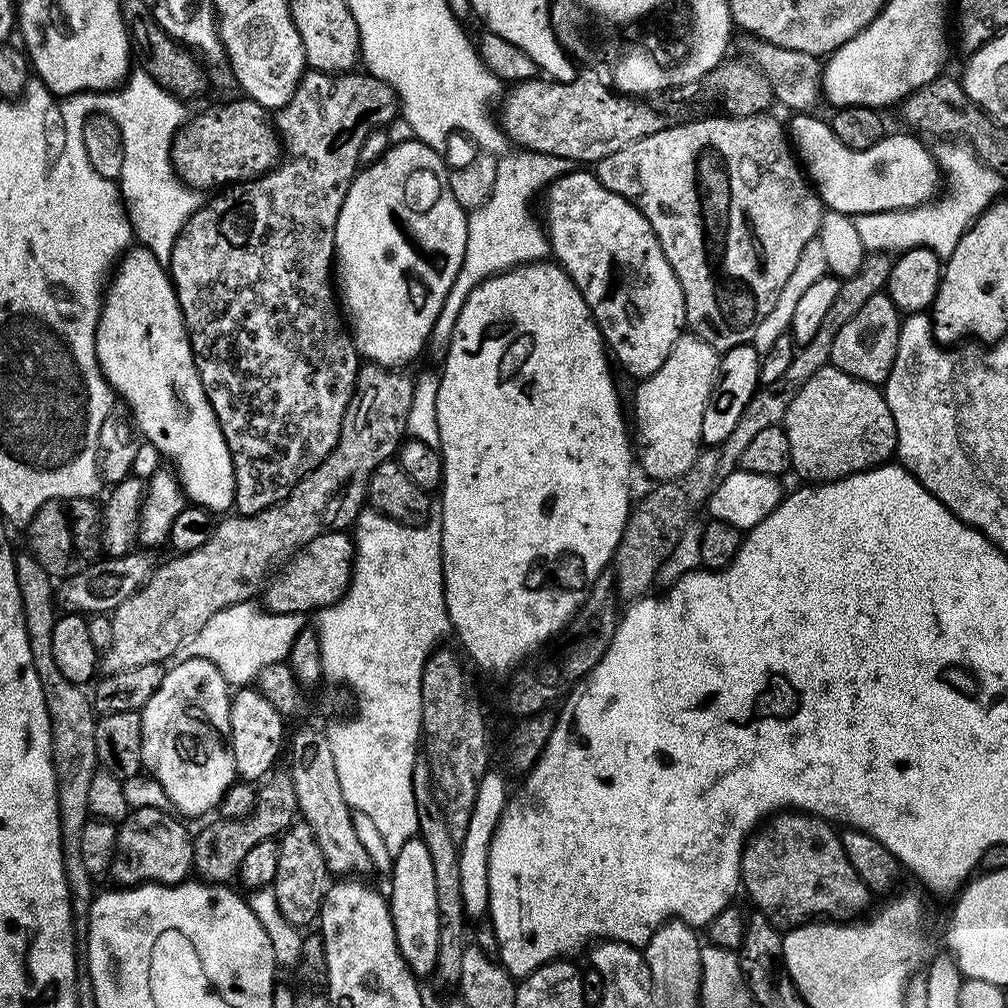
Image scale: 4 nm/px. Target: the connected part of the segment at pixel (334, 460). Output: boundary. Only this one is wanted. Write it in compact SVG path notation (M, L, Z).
M361 363L360 370L356 373L356 389L342 418L340 441L314 471L306 473L292 487L292 493L285 500L280 500L274 506L253 516L225 515L221 519L225 520L221 524L219 521L213 527L210 542L206 542L206 546L198 546L198 550L173 555L173 560L166 564L161 563L134 595L118 605L110 616L112 641L102 652L102 668L105 673L134 670L134 666L150 666L171 661L171 656L183 644L191 645L195 641L202 626L206 626L206 622L210 622L214 614L235 604L249 603L253 599L252 595L256 591L257 595L265 587L266 581L273 575L271 572L275 564L283 565L289 557L324 532L344 530L355 525L357 516L366 504L368 480L374 474L374 470L382 466L382 462L393 459L399 453L406 436L407 418L415 386L413 377L403 376L402 373L403 371L384 368L380 364Z

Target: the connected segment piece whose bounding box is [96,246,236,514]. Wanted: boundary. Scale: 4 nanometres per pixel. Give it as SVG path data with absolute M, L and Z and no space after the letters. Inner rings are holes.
M133 247L115 265L96 327L96 353L104 379L113 393L117 397L124 396L128 403L127 409L132 413L139 435L147 443L153 444L169 465L176 467L187 499L213 514L227 513L236 498L232 455L200 381L184 325L184 315L180 313L180 303L172 288L172 277L168 275L165 265L160 264L146 247Z

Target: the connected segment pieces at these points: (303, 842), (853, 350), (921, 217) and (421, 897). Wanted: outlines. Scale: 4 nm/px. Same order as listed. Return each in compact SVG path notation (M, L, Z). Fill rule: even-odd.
M294 822L279 837L278 843L278 870L270 885L270 893L276 899L276 908L288 924L315 925L320 915L320 907L324 904L324 896L330 887L330 873L326 858L322 858L318 838L308 824Z
M887 291L878 292L866 299L862 308L835 335L831 354L831 367L842 370L847 376L867 384L883 386L888 380L898 354L901 312L896 309Z
M940 142L934 148L936 163L946 177L948 197L941 204L929 202L916 208L903 208L897 212L871 212L869 216L855 217L862 246L868 252L902 253L908 248L932 248L934 254L947 258L954 254L954 246L968 231L993 200L1001 195L1002 177L988 168L980 157L964 142Z
M413 838L394 853L390 880L392 889L386 892L386 899L398 950L410 971L416 977L424 978L427 972L428 975L435 973L438 962L438 898L434 887L434 865L430 863L426 842Z

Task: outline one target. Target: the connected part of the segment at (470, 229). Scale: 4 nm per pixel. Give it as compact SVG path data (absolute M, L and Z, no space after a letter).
M516 150L513 156L508 155L503 155L496 161L494 190L490 190L490 198L482 202L482 206L468 212L466 254L462 258L462 270L458 270L458 278L454 278L454 286L450 288L442 310L430 330L426 345L427 355L443 358L450 350L458 314L462 312L466 298L477 286L500 272L509 272L522 264L543 261L549 255L550 245L545 229L536 225L528 203L535 198L536 192L543 193L552 181L564 175L566 161L557 156L548 156L545 152L527 150Z

